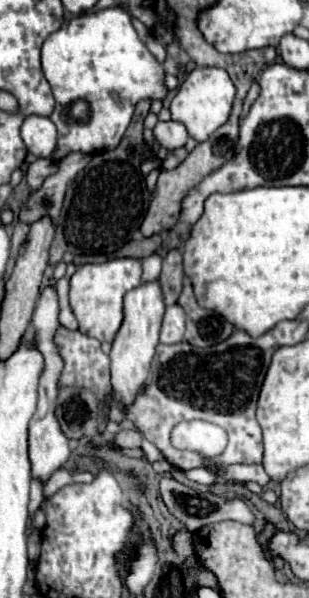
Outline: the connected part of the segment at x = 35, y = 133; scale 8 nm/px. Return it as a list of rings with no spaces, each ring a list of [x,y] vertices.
[[[27,116],[21,126],[21,138],[35,158],[51,158],[57,146],[57,128],[51,118]]]

